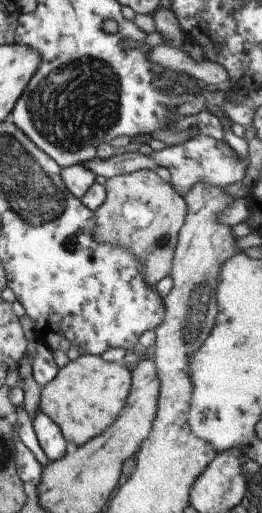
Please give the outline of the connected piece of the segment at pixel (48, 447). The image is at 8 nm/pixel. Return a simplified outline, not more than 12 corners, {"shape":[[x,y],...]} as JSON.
{"shape":[[39,407],[31,423],[48,461],[65,454],[65,437]]}

